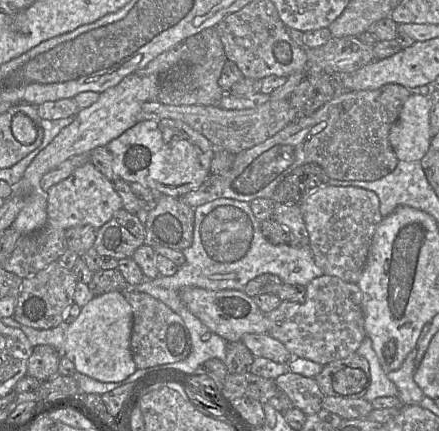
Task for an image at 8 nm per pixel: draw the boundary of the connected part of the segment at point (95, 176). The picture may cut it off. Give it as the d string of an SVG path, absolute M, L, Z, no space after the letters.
M91 161L47 191L48 223L63 230L83 225L90 225L98 230L122 208L123 203L113 181L99 172Z

